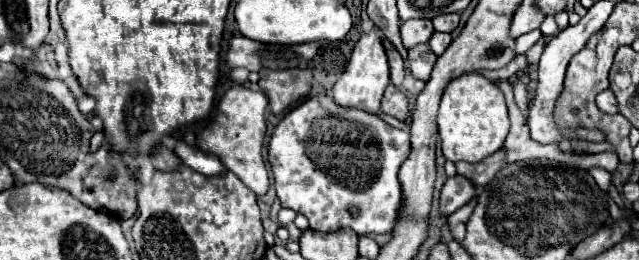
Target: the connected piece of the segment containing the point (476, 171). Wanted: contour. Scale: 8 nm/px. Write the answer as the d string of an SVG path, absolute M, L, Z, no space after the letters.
M498 150L498 152L490 154L490 156L486 156L478 164L458 162L456 164L456 174L468 178L474 186L486 186L502 166L506 166L506 162L504 162L504 154Z

